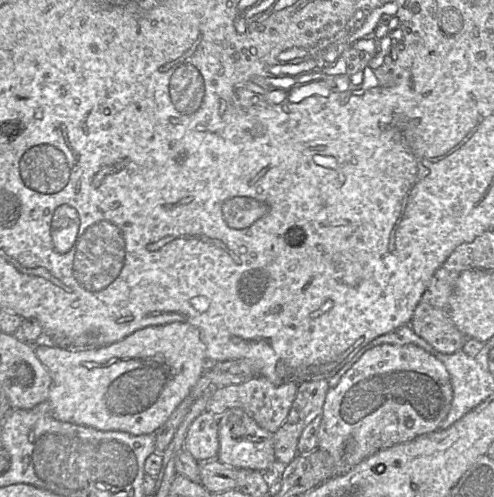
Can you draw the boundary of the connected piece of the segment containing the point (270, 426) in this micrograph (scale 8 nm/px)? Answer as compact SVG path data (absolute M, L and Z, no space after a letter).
M256 376L240 384L230 384L214 389L206 411L214 413L219 418L228 409L241 408L261 428L274 434L286 420L297 390L298 384L295 382L275 385L265 377Z

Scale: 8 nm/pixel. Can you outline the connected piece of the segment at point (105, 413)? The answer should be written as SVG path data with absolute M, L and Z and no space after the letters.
M180 321L147 326L110 345L89 350L66 350L43 343L33 346L37 358L52 378L47 402L56 420L132 435L151 434L160 428L190 395L191 389L209 365L199 330Z

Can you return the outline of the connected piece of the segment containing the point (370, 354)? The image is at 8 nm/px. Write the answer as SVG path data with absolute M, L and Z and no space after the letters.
M381 344L367 350L360 359L342 376L338 385L334 388L329 388L322 409L322 420L318 431L318 449L324 450L330 454L336 464L337 476L341 476L349 472L354 466L359 464L369 456L391 448L398 444L409 442L423 434L436 431L439 424L446 418L453 398L453 390L450 381L450 375L444 364L435 356L426 352L424 349L414 345L392 345Z

